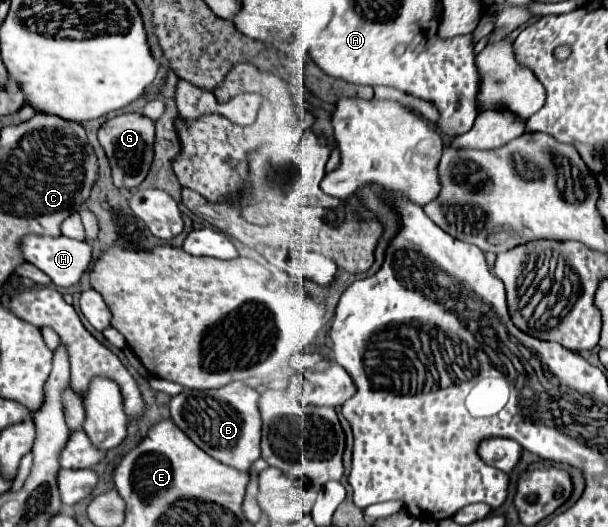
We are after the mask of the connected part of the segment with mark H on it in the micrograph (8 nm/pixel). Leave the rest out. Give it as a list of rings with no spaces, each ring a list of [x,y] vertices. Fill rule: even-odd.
[[[26,235],[20,241],[20,253],[22,259],[38,267],[42,273],[46,273],[56,287],[72,287],[80,281],[82,273],[88,269],[92,261],[92,249],[86,241],[66,239],[66,237],[44,237],[44,235]]]

